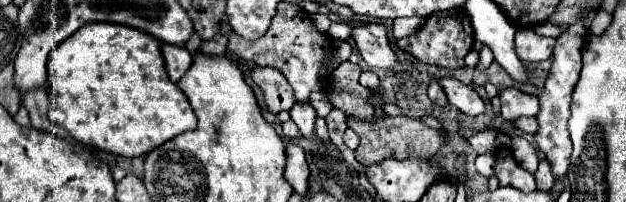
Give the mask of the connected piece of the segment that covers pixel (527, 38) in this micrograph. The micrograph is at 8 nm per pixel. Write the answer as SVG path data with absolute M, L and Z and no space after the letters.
M524 29L524 31L516 33L514 45L516 45L516 53L522 61L538 63L538 61L552 57L554 47L556 47L556 39L554 37L540 37L534 31Z

